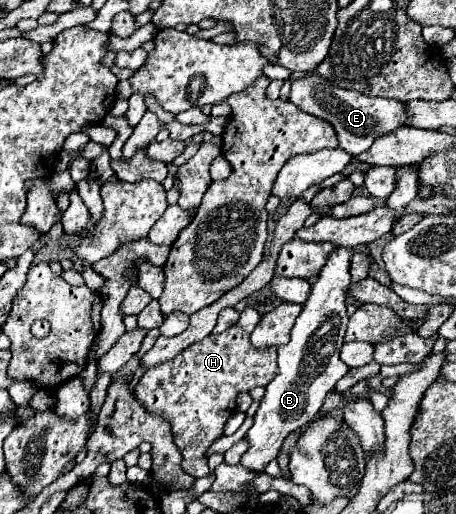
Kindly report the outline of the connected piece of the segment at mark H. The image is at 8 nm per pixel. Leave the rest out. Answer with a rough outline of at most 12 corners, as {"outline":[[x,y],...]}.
{"outline":[[246,308],[134,388],[196,478],[242,390],[278,374]]}

